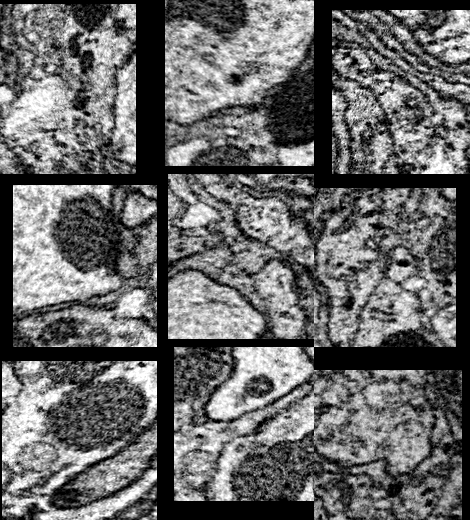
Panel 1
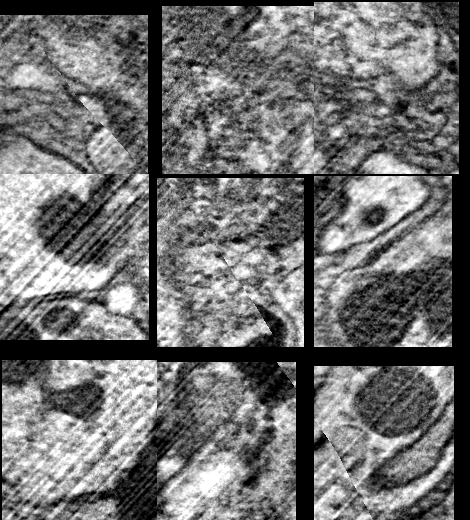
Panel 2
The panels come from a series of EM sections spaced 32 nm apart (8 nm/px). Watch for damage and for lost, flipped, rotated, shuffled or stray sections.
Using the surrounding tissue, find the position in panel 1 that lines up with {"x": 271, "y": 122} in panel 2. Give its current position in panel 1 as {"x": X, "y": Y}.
{"x": 458, "y": 127}

